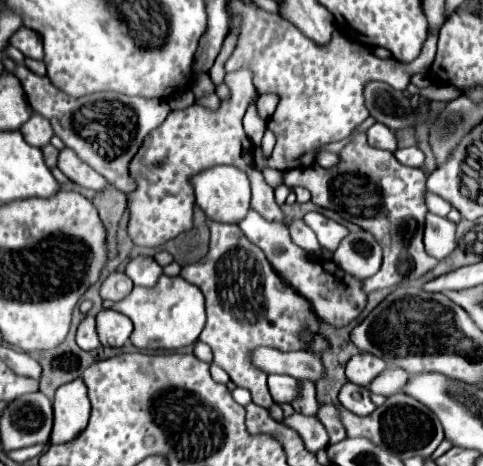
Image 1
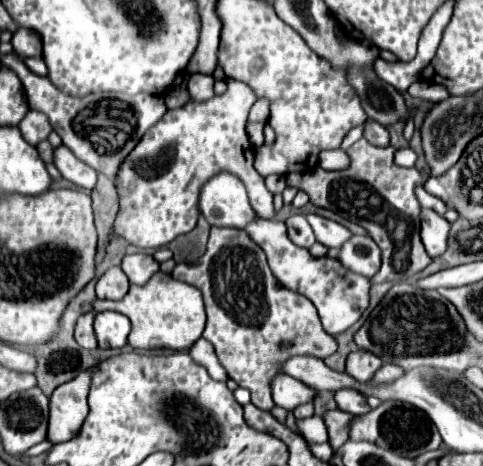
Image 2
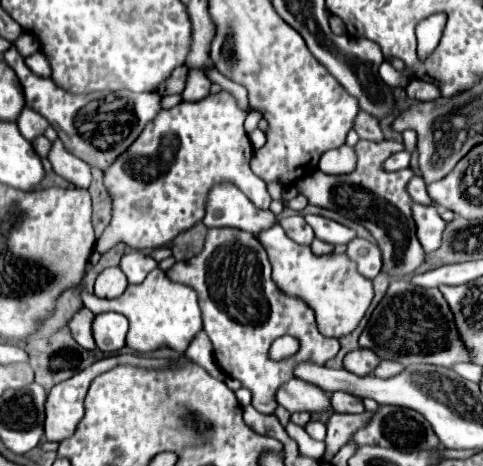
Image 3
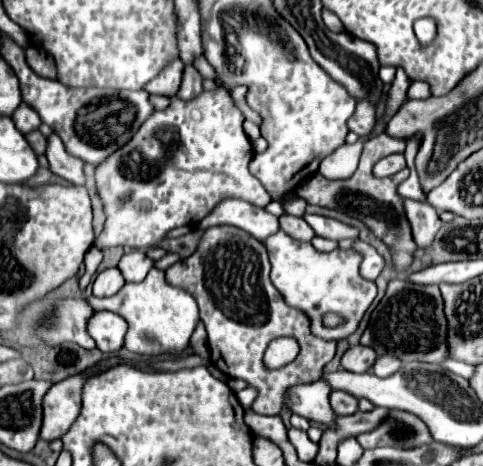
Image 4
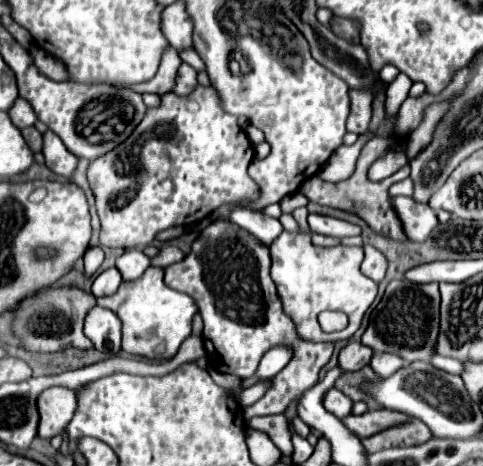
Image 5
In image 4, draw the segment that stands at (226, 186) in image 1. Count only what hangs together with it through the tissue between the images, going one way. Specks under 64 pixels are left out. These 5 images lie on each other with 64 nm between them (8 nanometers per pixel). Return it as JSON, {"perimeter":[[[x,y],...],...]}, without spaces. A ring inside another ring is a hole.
{"perimeter":[[[222,198],[198,226],[206,230],[212,226],[222,226],[222,224],[236,226],[252,234],[256,240],[266,240],[272,232],[280,228],[276,216],[240,198]]]}

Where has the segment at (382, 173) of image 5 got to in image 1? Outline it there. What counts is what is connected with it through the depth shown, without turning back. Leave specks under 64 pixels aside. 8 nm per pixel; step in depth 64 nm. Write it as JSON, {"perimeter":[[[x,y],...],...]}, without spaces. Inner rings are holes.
{"perimeter":[[[410,146],[410,148],[402,148],[402,150],[396,150],[394,152],[396,160],[400,160],[400,164],[404,166],[424,166],[424,152],[418,148],[418,146]]]}

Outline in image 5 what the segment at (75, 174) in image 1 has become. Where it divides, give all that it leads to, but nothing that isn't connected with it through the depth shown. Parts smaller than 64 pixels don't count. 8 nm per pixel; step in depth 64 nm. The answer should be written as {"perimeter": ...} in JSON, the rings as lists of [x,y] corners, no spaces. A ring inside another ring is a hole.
{"perimeter":[[[50,130],[44,134],[42,154],[46,158],[46,166],[52,172],[56,172],[60,176],[66,176],[66,178],[74,176],[76,166],[78,166],[78,158],[72,156],[72,152],[68,152],[66,146],[62,144],[62,140],[56,134],[52,134]]]}

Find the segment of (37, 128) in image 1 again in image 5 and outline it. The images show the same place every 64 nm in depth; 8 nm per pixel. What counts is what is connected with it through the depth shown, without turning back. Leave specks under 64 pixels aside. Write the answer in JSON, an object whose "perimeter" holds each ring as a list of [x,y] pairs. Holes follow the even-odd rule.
{"perimeter":[[[24,98],[16,100],[16,108],[12,108],[12,112],[8,112],[8,114],[10,114],[14,126],[20,128],[20,130],[24,130],[28,126],[34,126],[34,122],[38,120],[34,110],[32,110],[32,106]]]}

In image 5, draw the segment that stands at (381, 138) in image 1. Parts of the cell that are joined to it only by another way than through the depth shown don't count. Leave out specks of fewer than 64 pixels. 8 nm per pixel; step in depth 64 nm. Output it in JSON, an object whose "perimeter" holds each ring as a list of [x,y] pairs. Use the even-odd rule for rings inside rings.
{"perimeter":[[[352,92],[352,108],[346,122],[346,130],[354,134],[364,134],[372,120],[372,92]]]}

